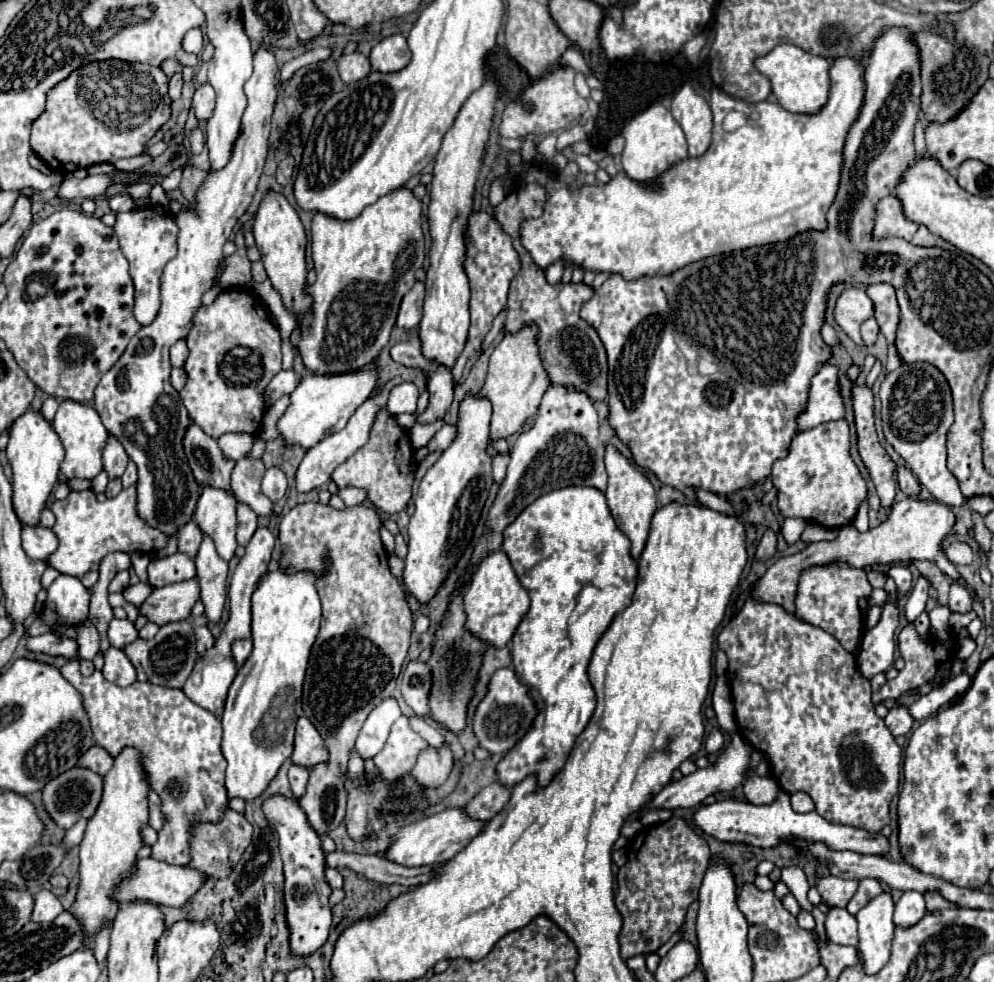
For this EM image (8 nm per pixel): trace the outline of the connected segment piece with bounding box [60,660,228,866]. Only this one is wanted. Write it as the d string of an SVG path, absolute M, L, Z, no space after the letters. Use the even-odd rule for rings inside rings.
M70 660L60 672L84 698L94 744L106 748L112 756L124 746L136 746L142 752L150 788L160 794L162 812L166 816L164 828L158 832L158 842L152 846L152 858L168 864L188 864L188 826L198 820L218 822L222 818L222 808L228 804L224 788L226 762L220 750L220 720L196 706L178 688L150 682L134 682L122 688L108 682L100 670L86 678L78 670L78 660Z

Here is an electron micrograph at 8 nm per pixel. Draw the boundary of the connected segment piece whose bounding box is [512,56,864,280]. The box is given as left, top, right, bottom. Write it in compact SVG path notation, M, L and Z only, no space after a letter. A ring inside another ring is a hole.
M838 56L834 58L832 66L830 66L830 96L828 96L828 102L816 112L816 114L792 114L788 110L784 110L780 104L776 102L758 102L758 104L746 104L744 100L738 100L738 98L732 98L728 94L724 94L722 90L714 88L712 90L712 100L710 100L710 108L712 108L712 114L714 114L714 130L712 130L712 144L710 148L706 150L704 156L700 158L686 158L682 162L678 162L676 166L672 166L670 170L666 170L660 178L658 178L658 188L652 190L652 188L646 188L630 178L626 178L624 172L618 172L616 178L612 178L608 184L594 184L594 186L584 186L584 188L578 188L576 192L570 192L564 182L552 174L546 174L534 166L524 166L522 170L522 164L516 166L512 170L512 176L516 178L518 174L526 174L526 180L538 180L542 186L546 186L548 190L548 204L544 206L544 214L536 220L524 220L522 222L522 230L520 230L520 236L522 236L522 244L524 248L530 252L530 256L534 258L536 264L540 264L542 268L548 268L558 256L562 256L564 260L572 260L574 264L580 264L584 266L586 270L594 270L594 272L616 272L616 274L622 274L624 278L628 280L634 280L634 278L640 278L644 274L650 274L650 276L664 276L664 274L672 274L680 268L684 268L686 264L692 264L696 260L702 260L702 258L708 258L708 256L716 256L716 254L726 254L726 252L732 252L732 250L744 250L744 248L752 248L752 246L764 246L764 244L772 244L772 242L786 242L788 238L794 238L796 234L804 232L804 230L818 230L818 232L824 232L828 228L828 222L826 222L826 212L828 208L832 206L834 198L836 198L836 190L840 186L840 170L842 170L842 164L844 164L844 156L842 156L842 150L844 150L844 138L848 136L848 130L852 126L852 122L856 122L858 114L860 114L860 106L864 104L864 66L858 58L850 58L850 56ZM732 110L740 110L746 114L748 122L746 126L734 130L734 132L726 132L722 128L722 120L726 118L728 112Z

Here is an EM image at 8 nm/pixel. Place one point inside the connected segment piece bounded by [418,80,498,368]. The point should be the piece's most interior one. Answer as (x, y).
(443, 330)

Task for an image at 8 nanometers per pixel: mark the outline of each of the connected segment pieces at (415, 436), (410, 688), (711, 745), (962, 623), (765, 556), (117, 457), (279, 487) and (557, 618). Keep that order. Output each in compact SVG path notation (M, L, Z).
M442 420L434 422L434 424L414 424L410 430L408 430L408 436L410 436L410 444L414 450L422 448L428 444L428 440L436 434L436 430L442 428Z
M412 660L402 676L402 696L406 704L418 714L418 716L428 716L428 690L430 690L430 668L424 662Z
M714 728L710 732L710 736L706 738L706 750L708 750L708 754L716 754L722 748L724 748L724 736L722 736L722 732L718 728Z
M973 610L972 612L964 615L952 612L949 618L949 627L952 630L959 630L962 627L967 627L975 618L977 618L977 614Z
M768 528L768 530L764 532L764 536L762 536L760 544L758 544L756 560L766 562L766 560L770 560L774 554L776 554L776 534L774 534L774 530L770 530L770 528Z
M108 434L108 442L104 446L104 454L102 454L102 462L104 462L104 470L108 472L110 478L118 478L122 476L126 462L128 462L128 454L124 450L124 446L118 442L118 438L114 434Z
M268 468L266 474L264 474L264 478L262 478L262 492L264 492L270 500L278 502L278 500L284 498L286 488L288 488L288 486L286 486L286 476L284 476L284 472L282 472L280 468Z
M568 486L552 490L536 498L522 514L504 530L502 550L508 554L520 584L528 592L532 604L522 618L512 638L512 662L516 674L532 688L532 698L538 706L538 716L530 732L498 762L498 780L506 786L522 782L528 774L536 774L538 782L546 786L550 778L564 766L576 736L584 730L596 708L596 694L588 680L586 668L592 650L604 630L610 626L616 612L624 610L638 582L638 562L630 554L632 542L616 526L604 492L592 486Z

